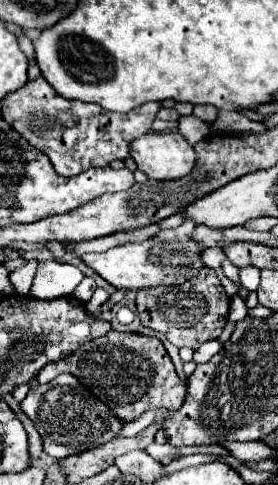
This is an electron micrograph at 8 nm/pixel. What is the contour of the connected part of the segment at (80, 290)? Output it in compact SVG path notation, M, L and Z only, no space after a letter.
M84 277L84 281L74 289L74 297L80 299L82 303L86 303L86 301L90 301L90 297L94 295L94 291L96 291L96 283L94 283L94 279Z

